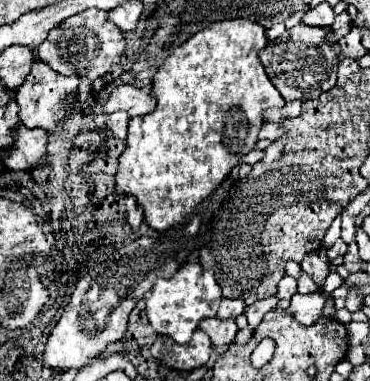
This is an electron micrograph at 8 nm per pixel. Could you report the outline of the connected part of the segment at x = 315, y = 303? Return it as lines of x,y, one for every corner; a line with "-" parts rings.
296,293
290,301
288,311
302,325
314,325
314,323
318,323
318,319
322,319
324,305
326,305
326,297
322,297
320,293
308,293
308,295

